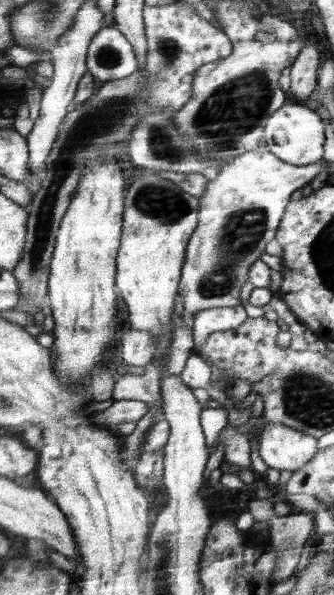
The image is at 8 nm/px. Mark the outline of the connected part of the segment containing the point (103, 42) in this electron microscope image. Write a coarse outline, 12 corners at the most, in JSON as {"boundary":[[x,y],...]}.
{"boundary":[[114,24],[92,37],[87,72],[104,83],[139,69],[131,41]]}

